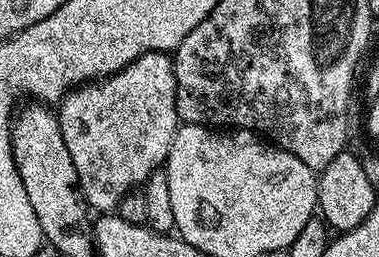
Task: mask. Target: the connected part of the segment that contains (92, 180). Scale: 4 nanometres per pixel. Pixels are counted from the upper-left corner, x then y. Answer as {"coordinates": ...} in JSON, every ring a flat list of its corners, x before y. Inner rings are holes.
{"coordinates":[[151,50,126,64,126,68,122,68,117,74,86,82,83,86,69,90,58,103,58,117,62,140,66,140,70,160,74,160,74,172,78,172,78,184,84,193,84,201,93,211,100,210,96,212,115,211,123,198,143,187,149,176,167,163,174,136,181,128,173,59,167,53]]}

